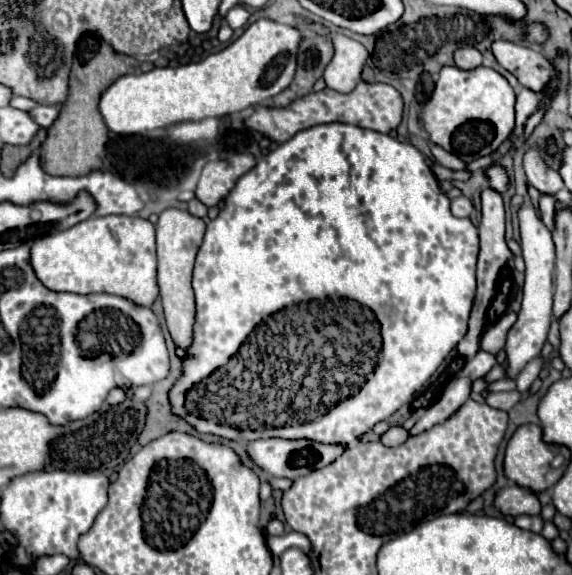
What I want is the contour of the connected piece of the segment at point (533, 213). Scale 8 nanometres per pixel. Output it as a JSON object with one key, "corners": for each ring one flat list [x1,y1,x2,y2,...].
{"corners":[[525,200,519,206,519,234,521,234,521,250,523,250,523,260,525,260,525,286,523,286,523,302,521,302,521,310,517,316,517,322,511,326,509,334,507,334,507,342,505,342,505,376,515,380,519,376,519,372,525,368,527,362,531,362,533,358,539,356,545,340,547,340,547,332,549,332,549,324,551,324,551,304,553,304,553,268,555,268,555,246,553,246,553,238,551,238,551,230,541,222,535,206]]}

